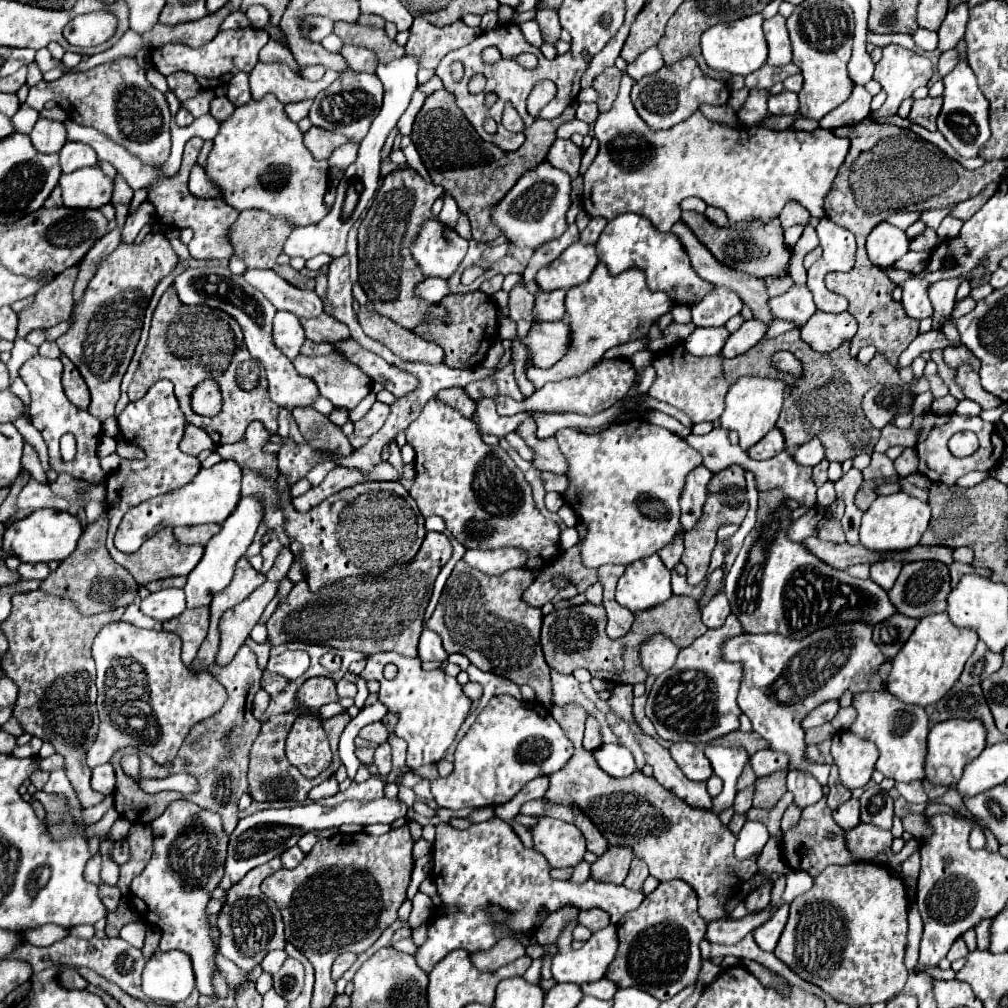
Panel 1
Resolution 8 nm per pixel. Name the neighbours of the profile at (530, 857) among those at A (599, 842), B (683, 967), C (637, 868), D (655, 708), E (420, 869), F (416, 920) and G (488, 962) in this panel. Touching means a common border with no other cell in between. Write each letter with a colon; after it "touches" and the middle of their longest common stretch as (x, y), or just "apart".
A: apart
B: touches (630, 910)
C: touches (630, 888)
D: apart
E: touches (432, 864)
F: touches (431, 916)
G: touches (487, 951)

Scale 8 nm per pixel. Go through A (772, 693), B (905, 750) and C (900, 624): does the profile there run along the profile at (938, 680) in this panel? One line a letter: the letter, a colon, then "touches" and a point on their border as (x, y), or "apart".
A: touches (888, 675)
B: touches (905, 702)
C: touches (906, 639)

